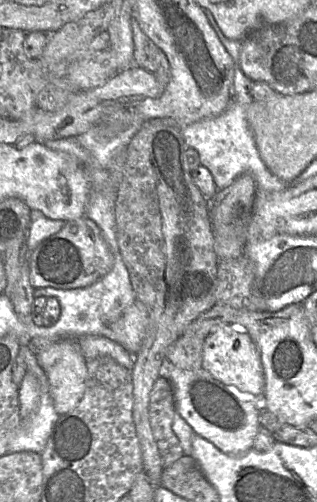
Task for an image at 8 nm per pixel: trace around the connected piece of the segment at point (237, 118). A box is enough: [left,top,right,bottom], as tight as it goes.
[183,101,294,192]

